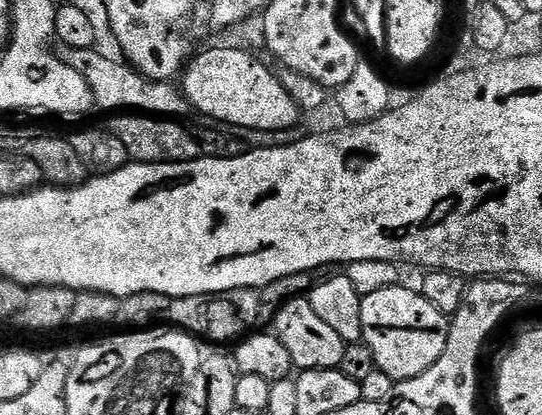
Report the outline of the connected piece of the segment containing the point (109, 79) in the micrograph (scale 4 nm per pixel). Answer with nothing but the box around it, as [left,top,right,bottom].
[59,45,191,119]

